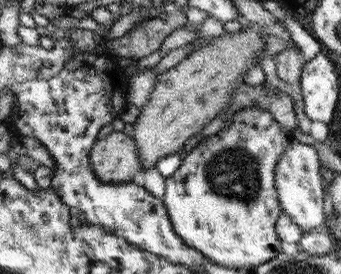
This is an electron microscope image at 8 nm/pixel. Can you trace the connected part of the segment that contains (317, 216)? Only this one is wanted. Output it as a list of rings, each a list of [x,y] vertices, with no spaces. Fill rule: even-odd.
[[[292,138],[292,143],[286,147],[275,170],[275,185],[279,189],[279,201],[283,204],[284,213],[289,214],[303,232],[315,230],[324,222],[322,176],[316,154],[317,148],[317,145],[300,143]]]

